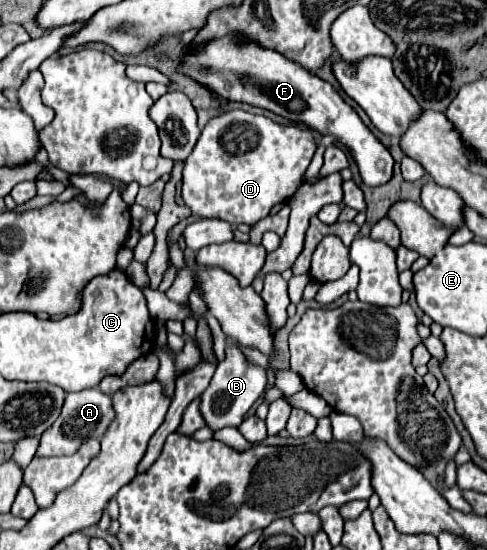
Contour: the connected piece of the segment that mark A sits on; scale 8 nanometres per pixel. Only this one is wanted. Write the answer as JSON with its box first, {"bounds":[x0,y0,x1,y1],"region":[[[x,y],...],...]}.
{"bounds":[36,388,114,458],"region":[[[90,388],[82,390],[76,394],[66,394],[62,414],[58,420],[40,436],[40,444],[36,450],[38,458],[48,458],[48,456],[64,456],[64,454],[74,454],[82,442],[88,442],[90,438],[102,438],[108,430],[108,426],[114,420],[114,408],[112,400],[108,394],[104,394],[100,388]]]}

